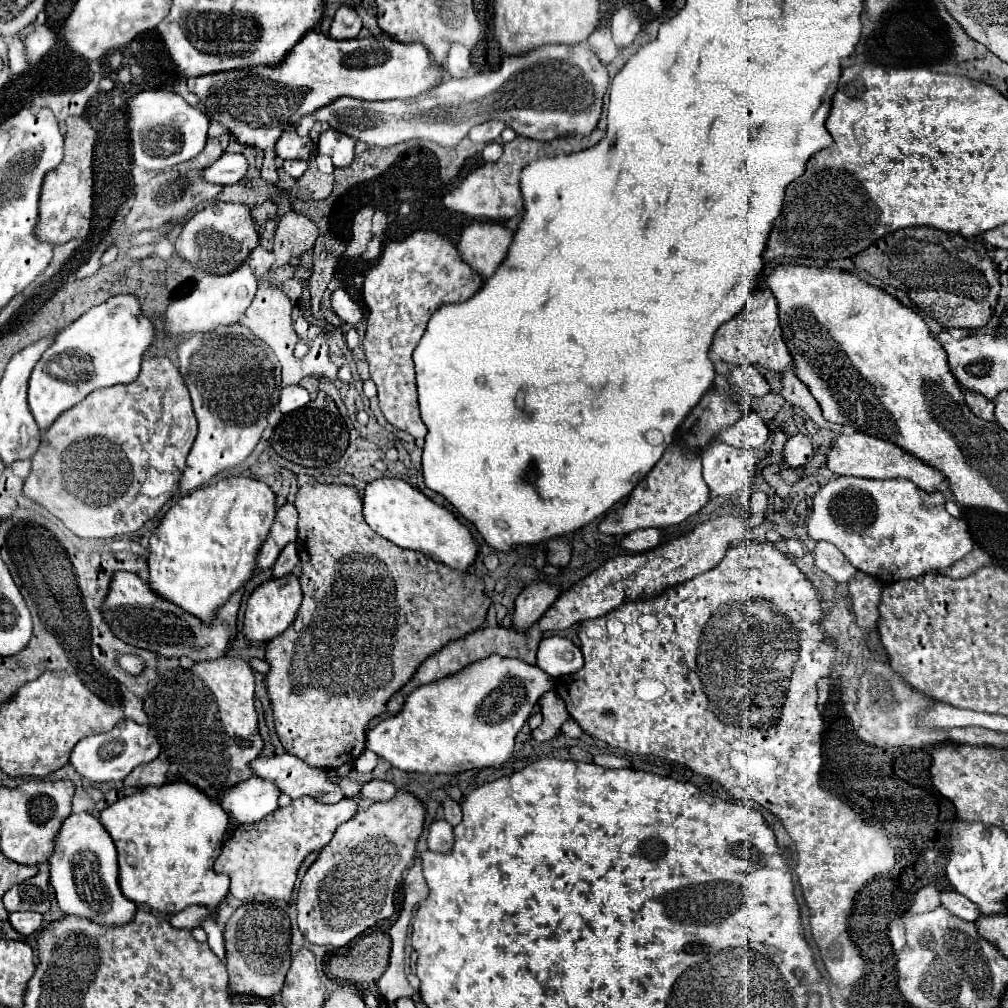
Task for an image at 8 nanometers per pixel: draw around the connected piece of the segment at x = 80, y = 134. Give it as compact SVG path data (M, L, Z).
M68 118L64 136L64 160L58 168L44 176L40 190L40 212L36 222L36 236L40 242L66 244L72 238L86 238L92 224L92 152L96 132L86 118Z

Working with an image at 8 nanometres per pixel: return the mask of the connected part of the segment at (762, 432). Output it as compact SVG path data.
M750 410L736 424L718 432L716 438L738 448L760 448L768 440L768 426L754 410Z

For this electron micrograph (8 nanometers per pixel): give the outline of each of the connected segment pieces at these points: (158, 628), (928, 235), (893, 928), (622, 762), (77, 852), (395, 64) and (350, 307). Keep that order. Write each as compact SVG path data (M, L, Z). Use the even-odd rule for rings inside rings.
M116 572L110 584L110 592L106 596L104 614L108 620L108 614L118 614L118 638L122 638L128 644L134 644L138 648L146 648L150 652L168 656L168 658L180 658L188 656L190 660L212 660L222 658L228 650L228 644L236 638L236 614L242 598L242 588L230 600L226 606L218 608L218 616L214 616L214 624L202 624L196 616L190 616L190 612L182 612L176 604L170 604L168 600L160 600L158 594L150 592L150 584L144 582L138 574L132 572Z
M930 226L896 230L856 254L856 268L884 286L906 290L916 306L932 316L942 328L982 328L994 314L1000 296L1000 270L982 242L968 242L960 234Z
M900 918L893 919L889 923L889 932L888 936L890 938L890 942L892 942L892 948L895 953L905 945L905 928L902 920Z
M598 754L594 756L594 762L604 768L632 768L632 764L624 756L616 756L616 754Z
M70 814L54 842L50 856L50 884L64 914L76 914L104 926L122 926L132 920L136 904L128 900L118 884L116 846L100 820L92 814Z
M308 32L292 50L290 54L284 58L284 62L276 68L248 68L248 70L230 70L230 72L218 72L218 74L206 74L206 76L198 76L198 78L188 78L188 90L194 92L202 104L206 104L206 114L220 120L222 126L226 126L236 138L240 144L244 146L254 146L254 148L262 148L266 152L264 156L264 168L260 172L262 180L268 182L268 184L278 184L278 170L276 170L276 164L274 164L274 144L278 140L278 136L282 134L282 128L284 126L294 126L292 122L300 122L302 116L306 114L312 114L312 110L318 110L322 108L324 104L330 104L332 100L340 98L340 96L350 96L350 98L358 98L358 100L404 100L404 98L414 98L414 96L420 96L422 92L430 92L430 88L436 88L438 84L444 82L444 66L442 64L436 64L434 58L430 56L428 48L424 44L418 44L418 42L398 42L390 36L382 36L382 38L374 38L374 36L368 36L368 38L352 38L352 40L332 40L328 36L324 36L322 32Z
M338 288L332 292L330 296L332 302L332 310L338 314L338 318L346 324L358 324L362 320L362 310L358 308L358 304L348 296L346 290Z

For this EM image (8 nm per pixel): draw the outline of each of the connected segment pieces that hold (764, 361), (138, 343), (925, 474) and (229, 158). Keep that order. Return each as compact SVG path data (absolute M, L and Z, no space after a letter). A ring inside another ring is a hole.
M760 282L758 288L752 292L744 310L740 314L736 314L732 320L728 320L726 324L722 324L722 328L716 332L712 352L722 362L728 362L734 366L752 364L752 366L760 366L760 368L766 368L776 374L794 370L794 360L790 356L786 342L782 340L776 298L764 282Z
M134 294L112 296L104 304L90 308L70 326L60 330L56 336L56 342L42 354L36 368L32 370L30 384L28 384L28 406L40 430L48 430L62 412L82 402L90 392L98 388L108 388L114 384L134 382L138 378L144 354L152 348L152 344L154 344L154 324L142 314L142 302Z
M856 432L852 436L838 436L832 442L832 450L828 454L828 468L838 476L858 476L858 478L906 478L912 480L918 488L924 492L938 490L938 484L944 482L942 472L936 468L930 468L928 464L922 464L916 456L910 456L910 452L898 448L896 444L890 444L888 440L874 438L862 432Z
M224 152L214 164L202 170L202 178L210 180L210 184L228 186L228 184L236 184L238 180L242 180L246 170L248 170L248 162L242 154Z

